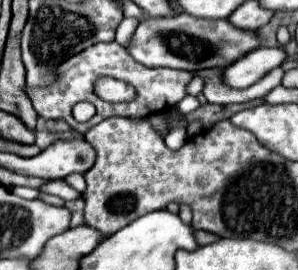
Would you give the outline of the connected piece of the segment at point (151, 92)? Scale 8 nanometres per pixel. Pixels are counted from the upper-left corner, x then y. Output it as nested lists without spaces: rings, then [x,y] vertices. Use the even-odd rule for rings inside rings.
[[[116,41],[114,43],[96,43],[96,45],[80,51],[78,55],[68,57],[64,63],[60,63],[54,69],[54,73],[56,73],[54,83],[50,83],[46,87],[36,87],[36,89],[26,87],[24,91],[30,97],[34,109],[36,109],[36,113],[40,117],[44,117],[44,119],[64,119],[72,129],[76,129],[82,135],[90,127],[94,127],[100,121],[104,121],[108,117],[114,117],[114,115],[120,115],[120,117],[148,117],[148,115],[172,109],[178,101],[182,101],[186,97],[186,85],[190,83],[190,79],[194,75],[194,73],[184,73],[184,71],[176,71],[176,69],[164,69],[164,67],[158,67],[158,69],[144,67],[138,61],[134,61],[132,55],[126,53],[126,49],[122,45],[118,45]],[[102,75],[118,77],[118,79],[134,85],[136,91],[138,91],[138,97],[134,101],[130,101],[130,103],[108,103],[108,101],[102,101],[94,93],[94,83]],[[78,101],[90,101],[96,107],[96,115],[86,123],[78,123],[72,117],[72,107]]]

